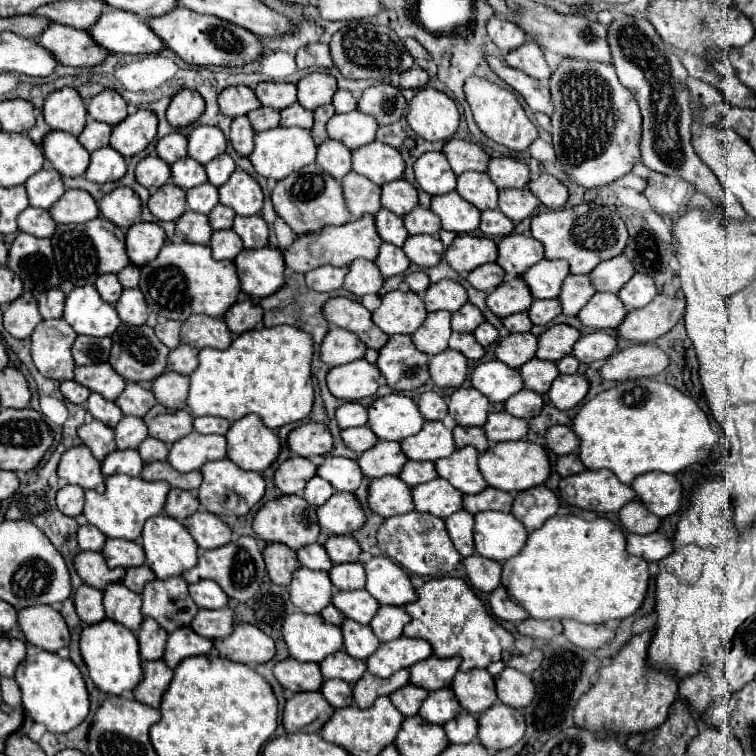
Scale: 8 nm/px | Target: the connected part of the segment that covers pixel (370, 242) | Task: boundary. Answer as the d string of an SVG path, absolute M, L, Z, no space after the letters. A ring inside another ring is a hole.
M366 214L360 220L352 220L348 224L342 226L328 226L324 228L320 234L304 234L298 236L296 242L284 250L284 260L288 270L292 272L308 272L316 266L324 266L324 264L332 264L332 266L348 266L350 262L358 260L358 258L366 258L366 260L374 260L378 254L378 248L382 244L382 238L376 232L376 222L372 214Z

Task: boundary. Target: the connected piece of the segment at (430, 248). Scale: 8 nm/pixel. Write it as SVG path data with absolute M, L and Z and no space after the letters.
M410 236L402 250L410 258L410 262L418 264L420 268L432 268L442 260L444 246L438 236Z

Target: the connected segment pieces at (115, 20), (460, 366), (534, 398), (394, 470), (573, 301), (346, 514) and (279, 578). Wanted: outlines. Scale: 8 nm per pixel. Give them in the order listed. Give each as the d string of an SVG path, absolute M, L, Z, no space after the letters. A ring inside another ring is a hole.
M104 10L86 32L98 46L116 54L156 54L164 48L164 42L140 16L122 10Z
M446 350L430 360L430 376L440 388L458 388L468 376L468 360L458 350Z
M526 388L506 400L506 412L518 418L526 418L526 420L538 416L542 412L542 406L544 406L544 398Z
M378 442L374 448L360 454L358 464L366 478L380 478L388 474L400 474L406 460L408 458L404 456L400 442Z
M570 274L564 284L562 284L562 292L560 292L560 302L562 302L562 312L564 314L578 314L578 310L582 310L590 298L596 294L594 286L590 284L588 276L574 276Z
M334 492L332 498L318 508L320 526L332 534L352 534L366 524L364 510L354 494Z
M280 542L266 544L264 562L266 562L268 578L280 586L290 586L292 574L296 572L296 568L300 568L296 552Z

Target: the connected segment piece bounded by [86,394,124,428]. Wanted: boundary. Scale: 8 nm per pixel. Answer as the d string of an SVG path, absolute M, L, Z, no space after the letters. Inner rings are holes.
M90 394L86 406L88 406L88 410L92 412L92 416L94 416L96 420L104 422L104 424L110 426L110 428L114 428L114 426L120 422L120 418L124 416L122 410L116 406L116 402L106 400L102 394Z

